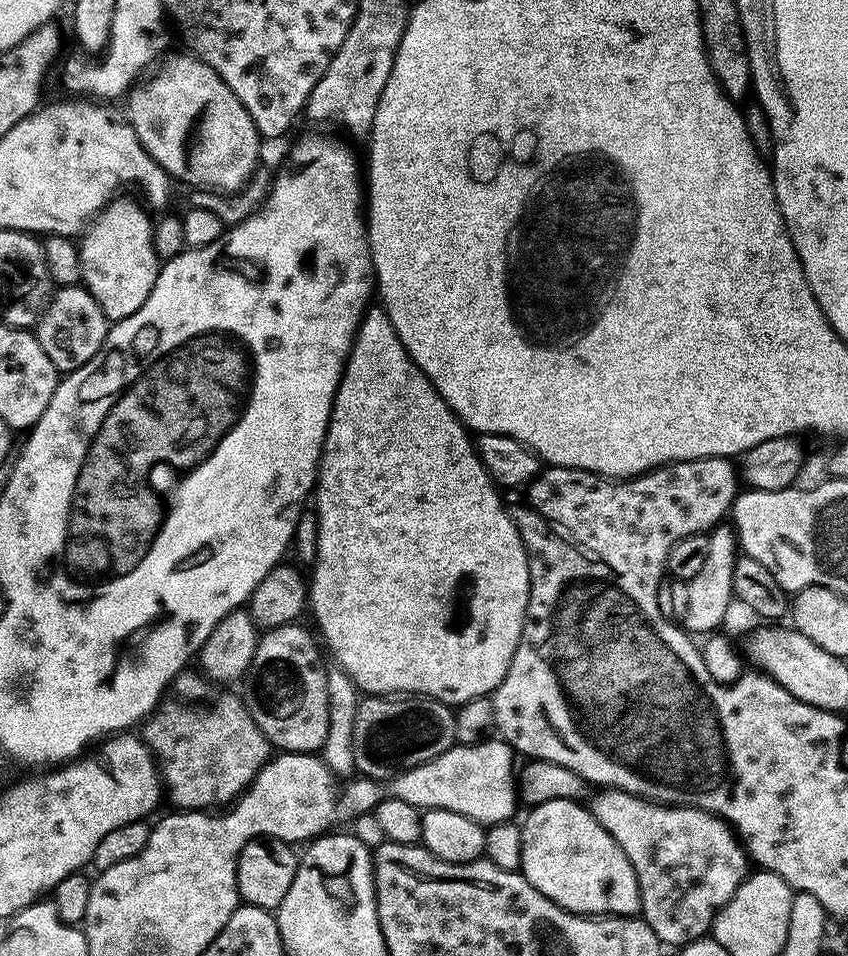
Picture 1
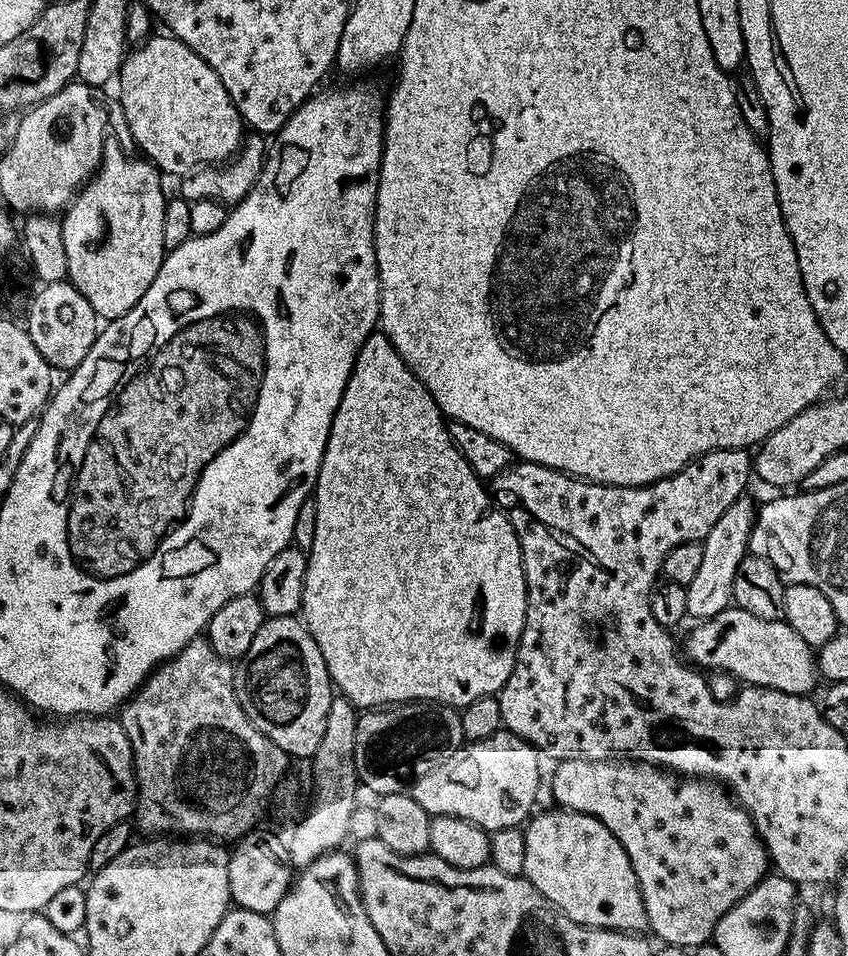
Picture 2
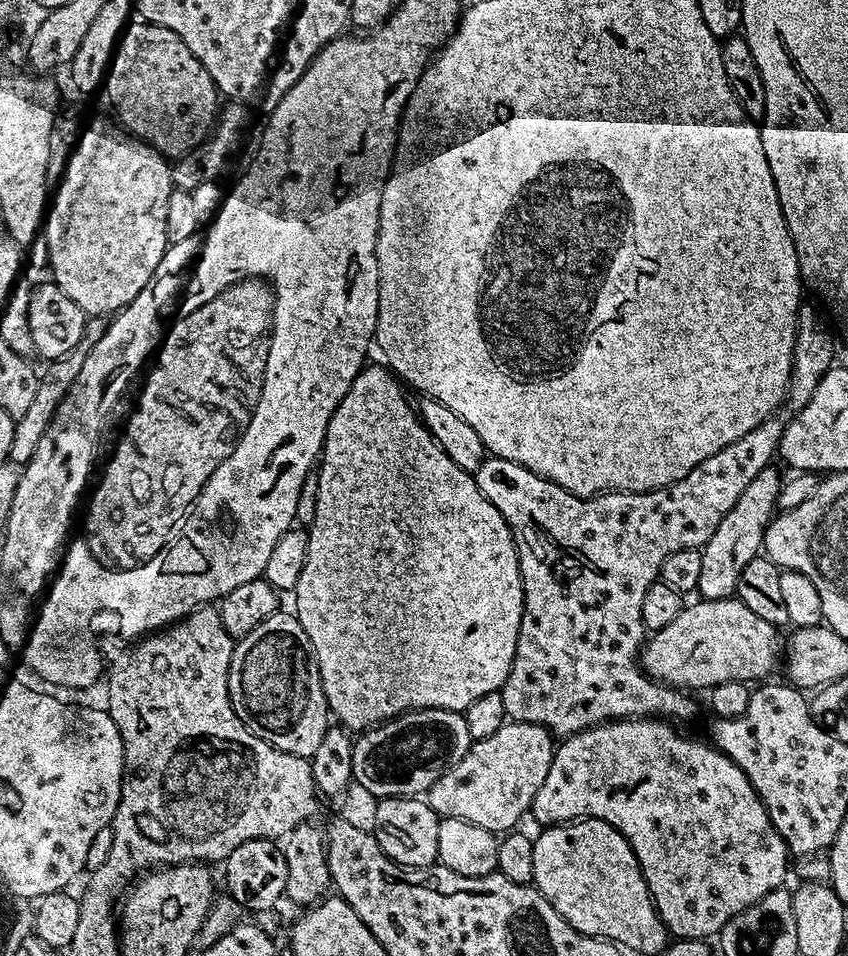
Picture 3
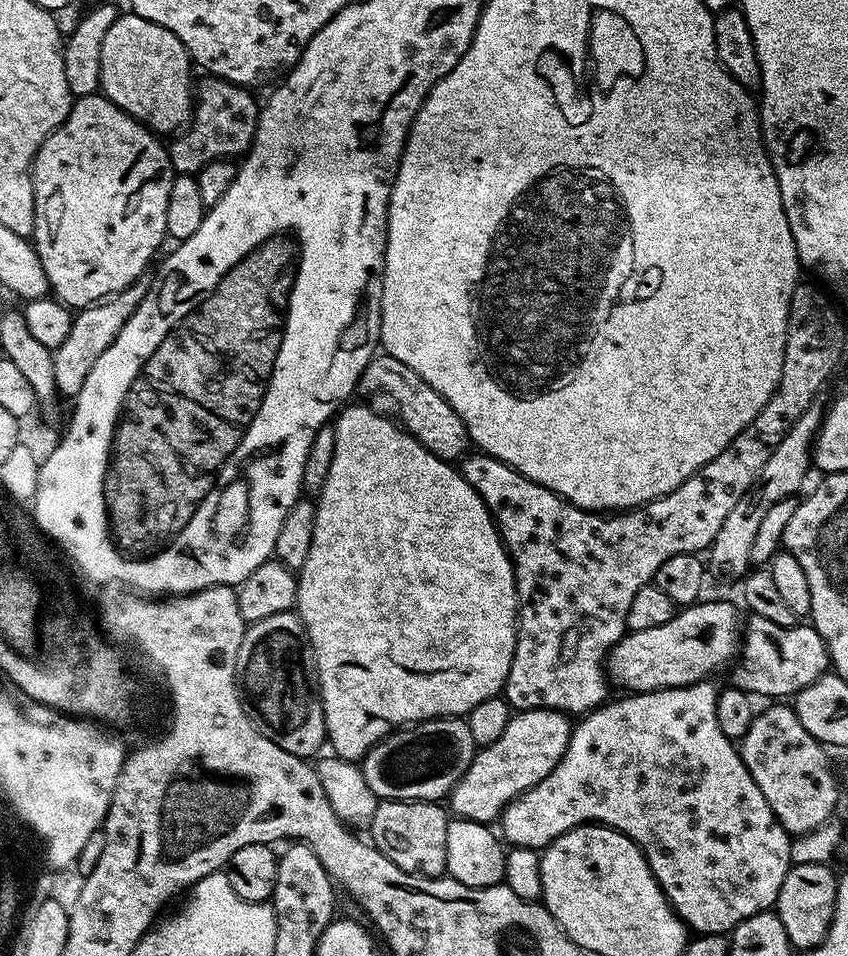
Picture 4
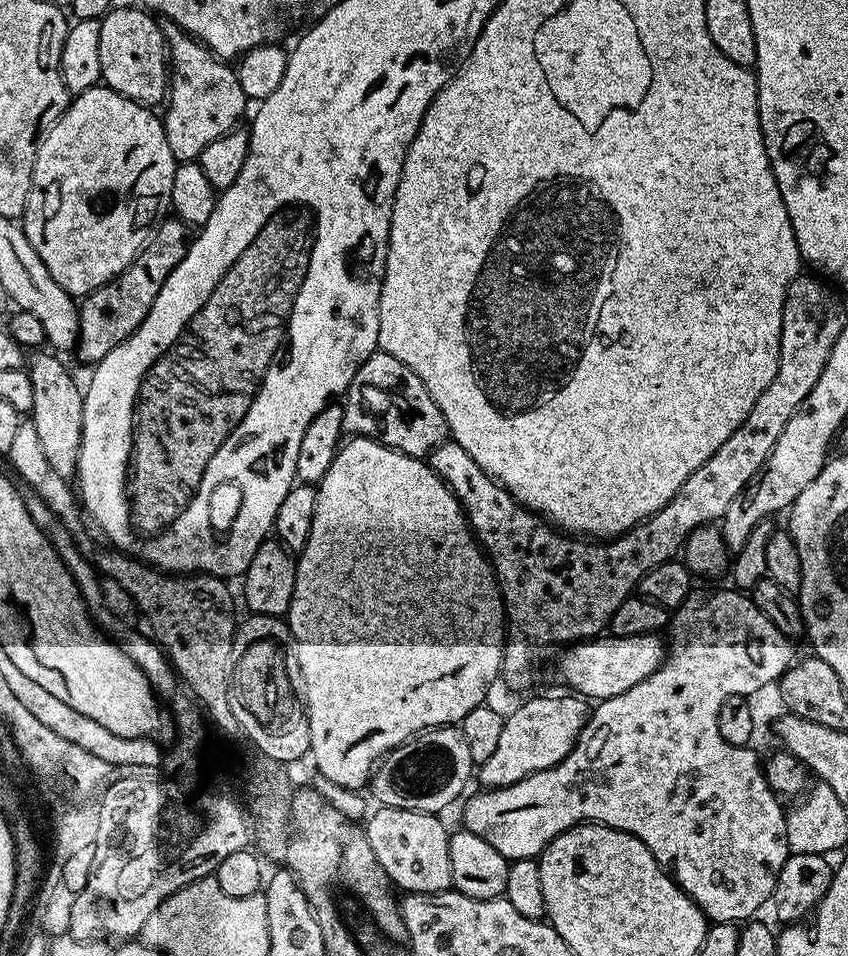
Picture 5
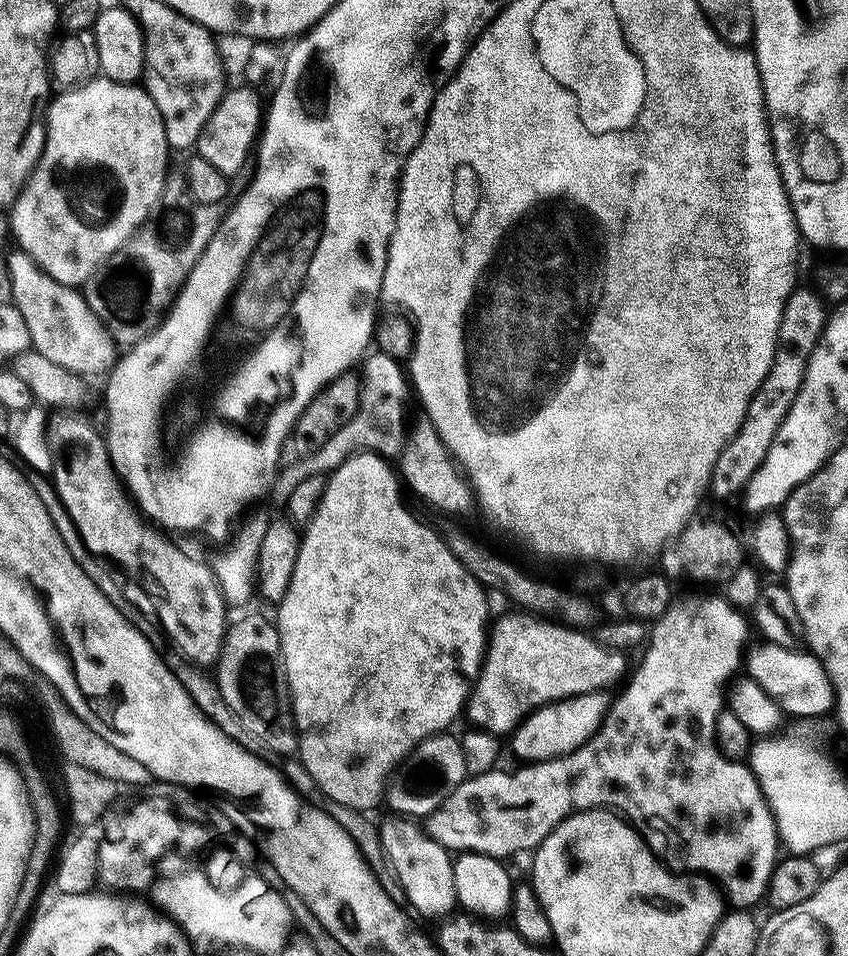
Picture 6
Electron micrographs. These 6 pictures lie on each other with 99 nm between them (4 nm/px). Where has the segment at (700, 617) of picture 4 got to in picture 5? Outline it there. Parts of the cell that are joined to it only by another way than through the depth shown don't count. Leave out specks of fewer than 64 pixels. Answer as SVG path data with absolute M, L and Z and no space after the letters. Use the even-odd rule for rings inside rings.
M656 634L647 636L622 636L619 638L593 638L585 640L578 644L565 647L564 652L560 656L560 676L569 684L573 693L579 694L581 697L587 698L592 702L601 700L609 700L618 694L626 694L626 690L630 690L630 686L638 686L638 682L642 682L646 678L650 678L650 674L654 674L659 670L660 665L664 663L666 655L666 644L660 641L661 637Z

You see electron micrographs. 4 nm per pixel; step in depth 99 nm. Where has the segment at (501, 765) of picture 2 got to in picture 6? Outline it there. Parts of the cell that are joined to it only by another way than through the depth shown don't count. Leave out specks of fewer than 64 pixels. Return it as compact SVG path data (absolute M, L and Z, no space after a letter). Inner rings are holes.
M603 691L587 692L565 700L553 700L551 704L534 709L510 733L513 754L520 762L539 762L553 760L578 750L600 729L600 723L608 713L610 700L604 695Z

